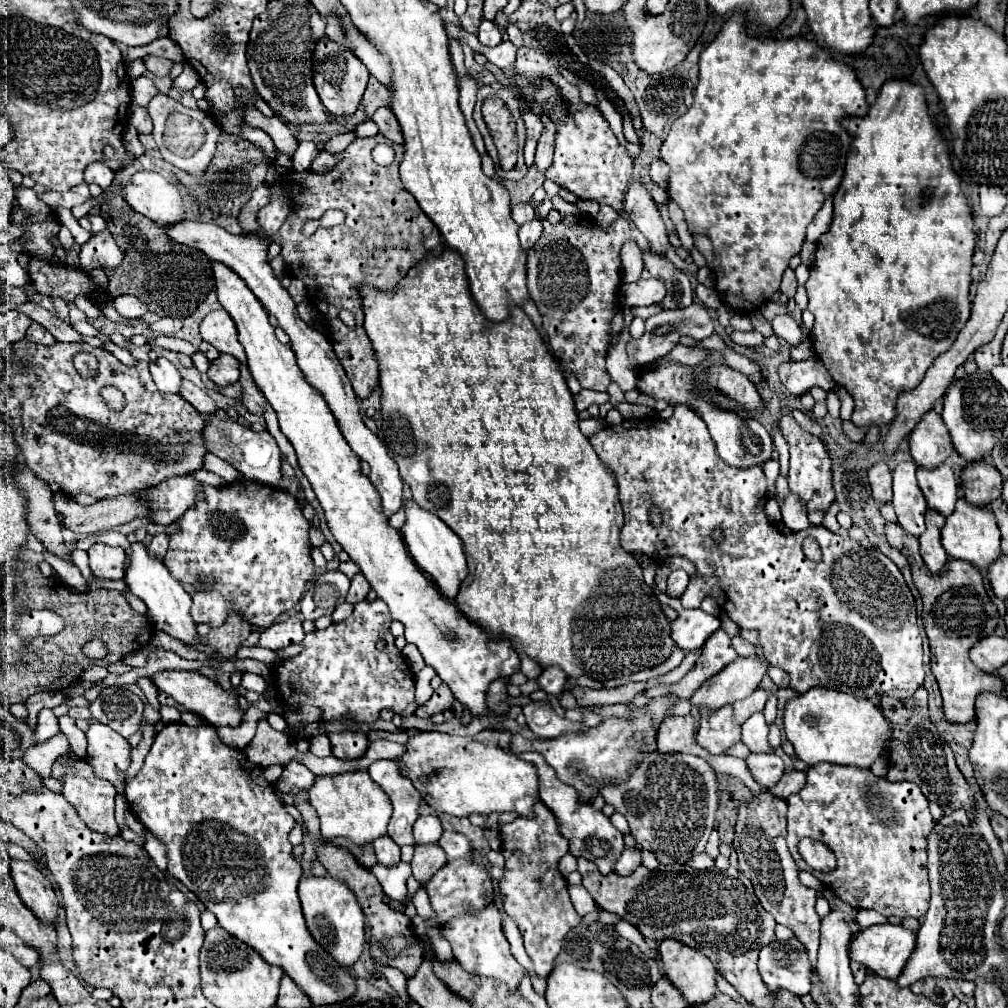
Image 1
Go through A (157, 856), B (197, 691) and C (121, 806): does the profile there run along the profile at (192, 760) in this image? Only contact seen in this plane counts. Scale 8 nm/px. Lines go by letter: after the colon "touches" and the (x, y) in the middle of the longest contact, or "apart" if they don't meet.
A: touches (161, 844)
B: touches (211, 725)
C: touches (126, 800)

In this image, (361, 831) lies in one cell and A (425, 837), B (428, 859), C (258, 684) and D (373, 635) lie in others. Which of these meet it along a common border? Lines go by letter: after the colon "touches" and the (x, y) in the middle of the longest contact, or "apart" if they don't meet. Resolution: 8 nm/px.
A: apart
B: apart
C: apart
D: apart

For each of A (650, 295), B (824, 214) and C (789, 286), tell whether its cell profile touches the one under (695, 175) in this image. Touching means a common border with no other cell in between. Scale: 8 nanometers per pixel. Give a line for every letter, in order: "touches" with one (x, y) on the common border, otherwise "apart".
A: apart
B: touches (819, 209)
C: touches (781, 279)

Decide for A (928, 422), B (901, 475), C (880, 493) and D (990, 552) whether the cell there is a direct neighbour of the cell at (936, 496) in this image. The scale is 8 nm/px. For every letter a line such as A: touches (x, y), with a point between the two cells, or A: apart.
A: touches (928, 468)
B: touches (920, 488)
C: apart
D: touches (954, 508)

